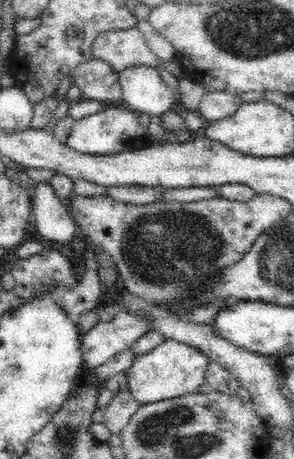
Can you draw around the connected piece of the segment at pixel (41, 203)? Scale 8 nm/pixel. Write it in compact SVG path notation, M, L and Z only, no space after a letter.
M48 182L35 184L31 210L36 219L38 239L46 244L68 244L79 233L77 224L68 213L66 202L56 196Z

